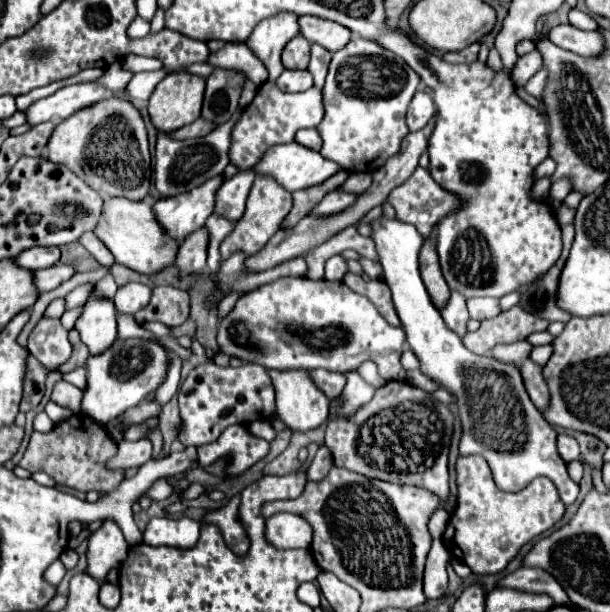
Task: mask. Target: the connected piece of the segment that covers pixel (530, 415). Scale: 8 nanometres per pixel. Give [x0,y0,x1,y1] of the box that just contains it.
[371,216,579,504]

